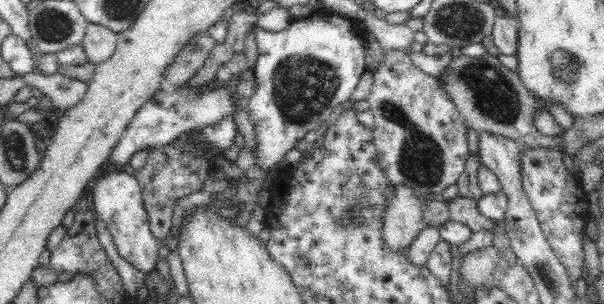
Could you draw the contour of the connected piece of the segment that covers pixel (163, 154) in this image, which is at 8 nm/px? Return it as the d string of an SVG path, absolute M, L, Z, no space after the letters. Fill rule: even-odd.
M172 142L168 145L150 146L144 150L147 151L148 157L142 168L135 169L133 176L140 186L142 205L148 218L150 231L154 239L161 240L170 233L172 211L174 211L176 200L200 190L204 180L212 171L212 165L202 158L182 156L172 147Z

